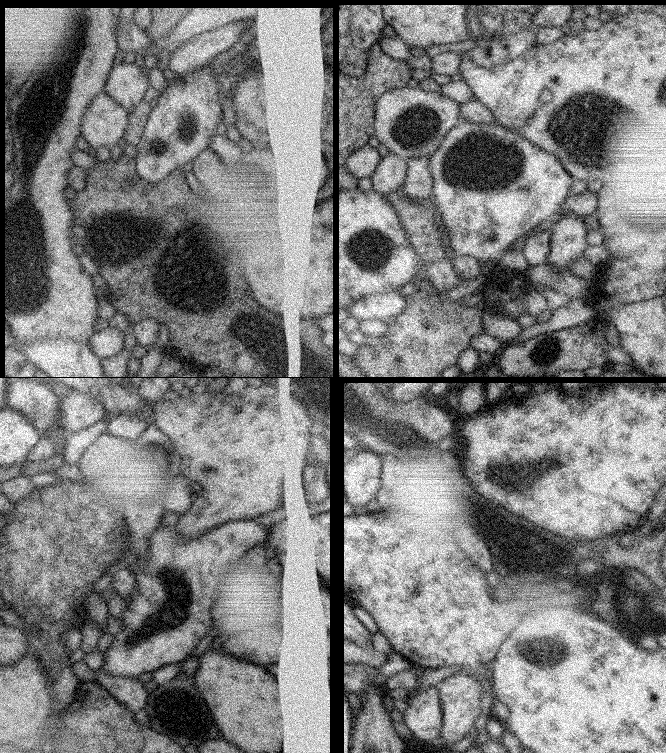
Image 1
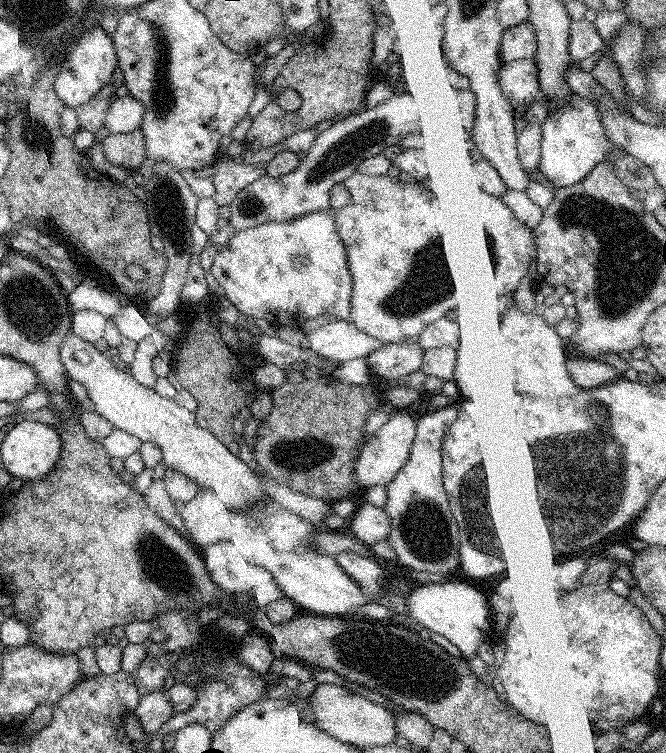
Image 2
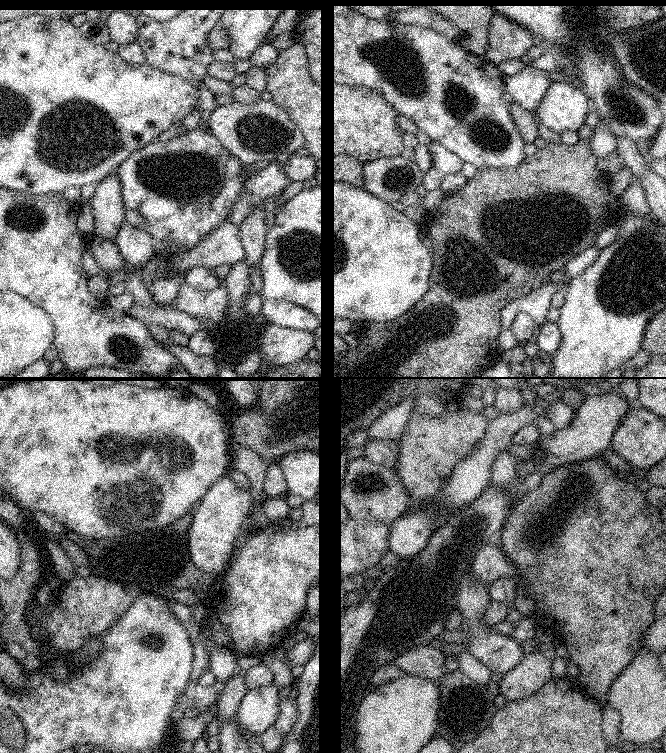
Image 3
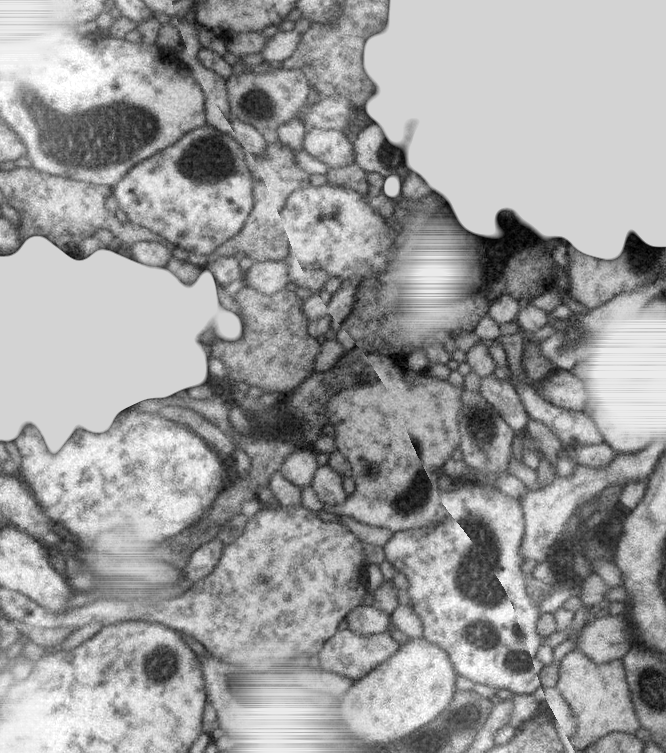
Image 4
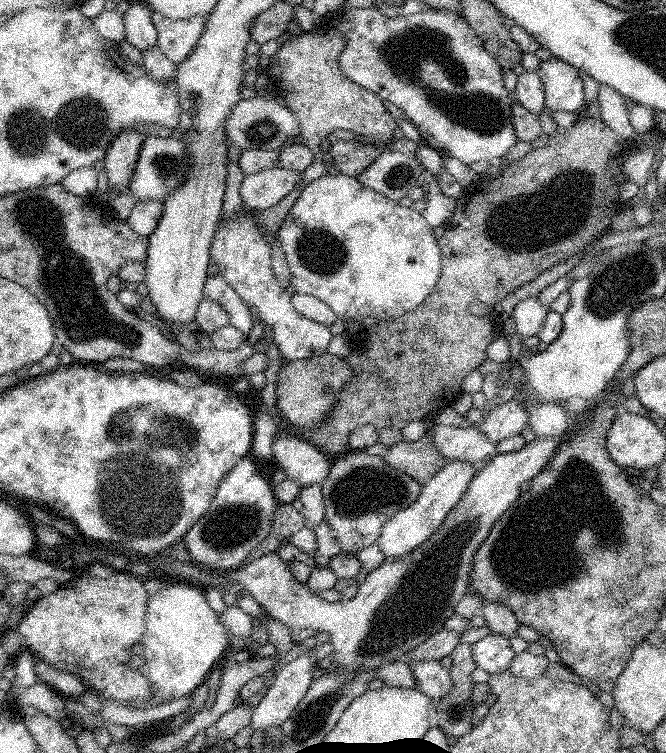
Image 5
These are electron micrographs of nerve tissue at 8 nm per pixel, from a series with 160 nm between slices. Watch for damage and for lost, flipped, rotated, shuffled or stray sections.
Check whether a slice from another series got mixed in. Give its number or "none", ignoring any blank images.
none

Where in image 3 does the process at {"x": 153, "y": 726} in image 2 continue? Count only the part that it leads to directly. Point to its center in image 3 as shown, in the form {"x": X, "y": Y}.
{"x": 429, "y": 662}

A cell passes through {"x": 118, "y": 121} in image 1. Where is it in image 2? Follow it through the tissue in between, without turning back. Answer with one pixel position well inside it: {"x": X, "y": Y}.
{"x": 90, "y": 61}

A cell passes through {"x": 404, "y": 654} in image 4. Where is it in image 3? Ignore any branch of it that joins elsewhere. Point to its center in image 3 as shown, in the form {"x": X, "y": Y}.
{"x": 398, "y": 719}

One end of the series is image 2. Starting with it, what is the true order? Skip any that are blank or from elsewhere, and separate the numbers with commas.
2, 5, 3, 1, 4

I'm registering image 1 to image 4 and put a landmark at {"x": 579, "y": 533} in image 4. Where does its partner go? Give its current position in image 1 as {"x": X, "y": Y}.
{"x": 48, "y": 547}

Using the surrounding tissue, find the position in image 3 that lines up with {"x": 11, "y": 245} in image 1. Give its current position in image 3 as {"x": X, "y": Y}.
{"x": 654, "y": 243}

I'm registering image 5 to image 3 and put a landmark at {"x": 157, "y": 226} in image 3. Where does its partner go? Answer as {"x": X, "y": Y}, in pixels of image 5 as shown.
{"x": 170, "y": 217}

